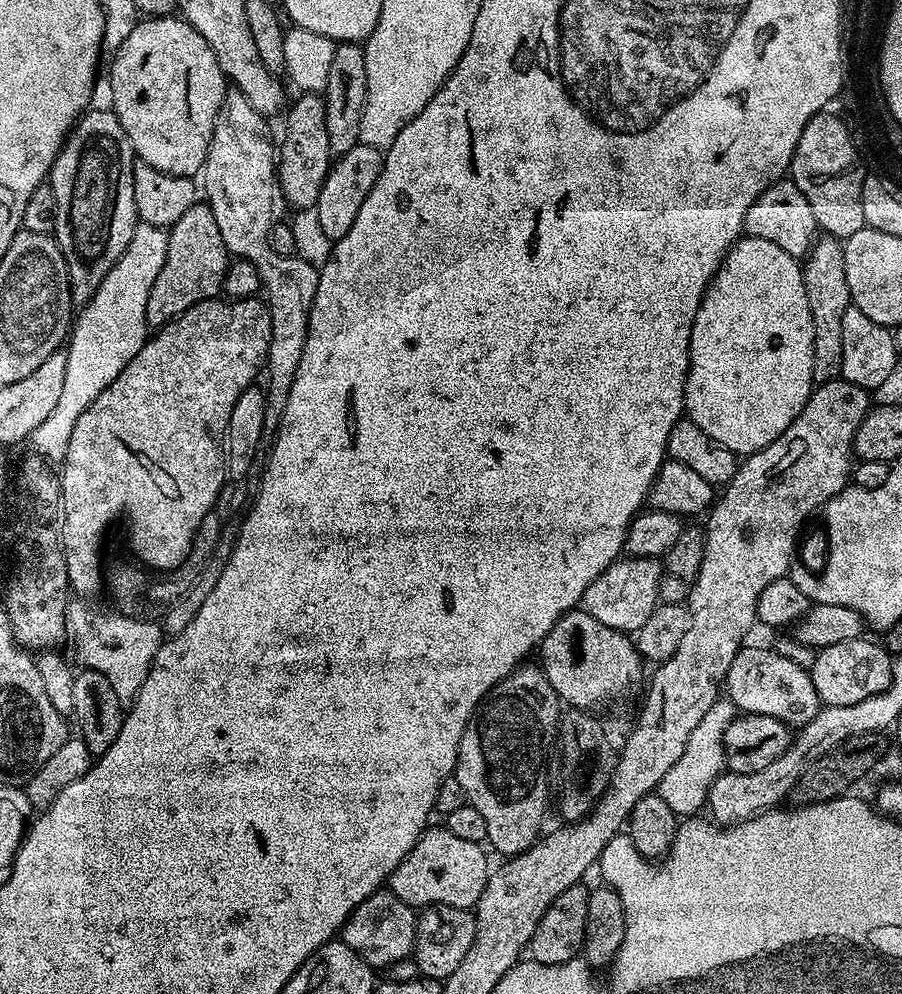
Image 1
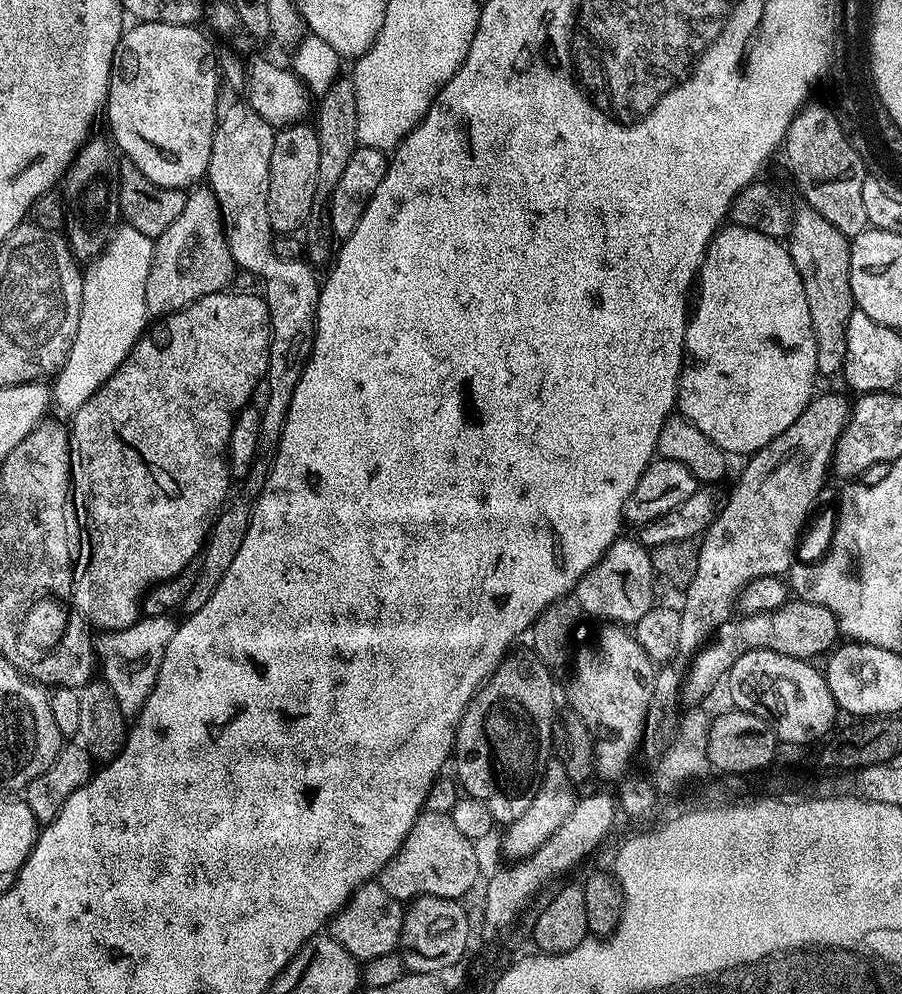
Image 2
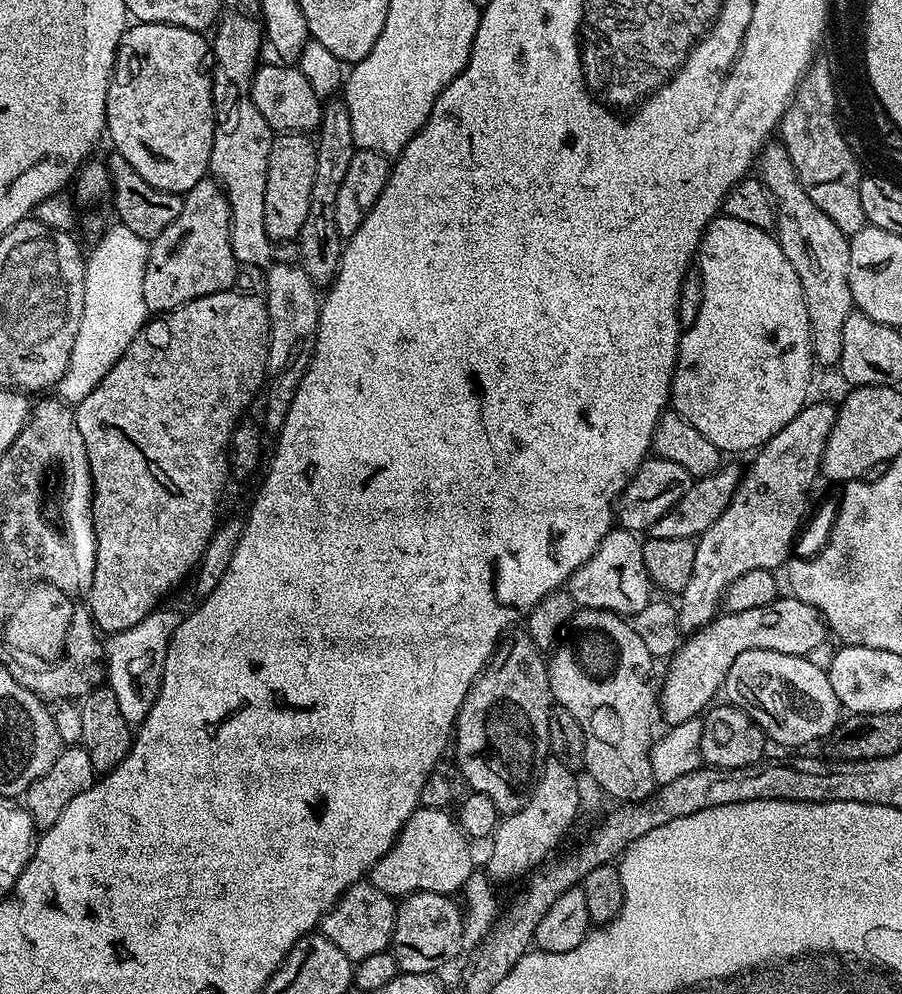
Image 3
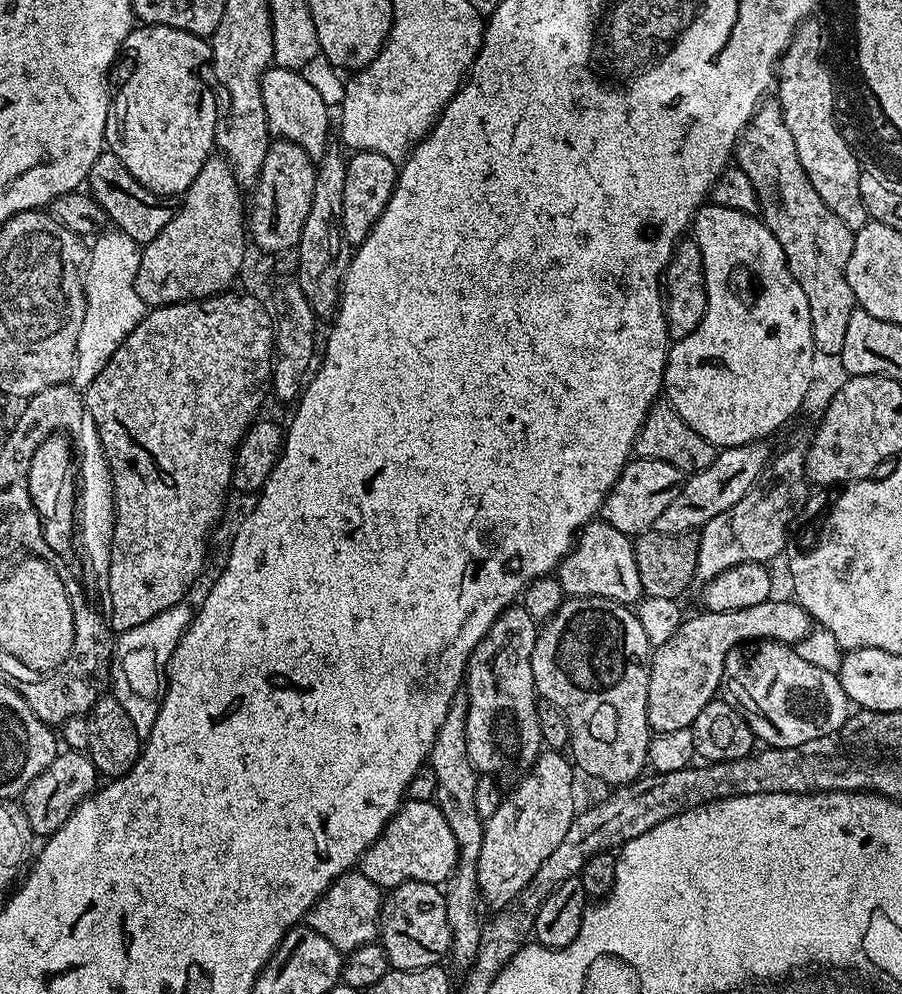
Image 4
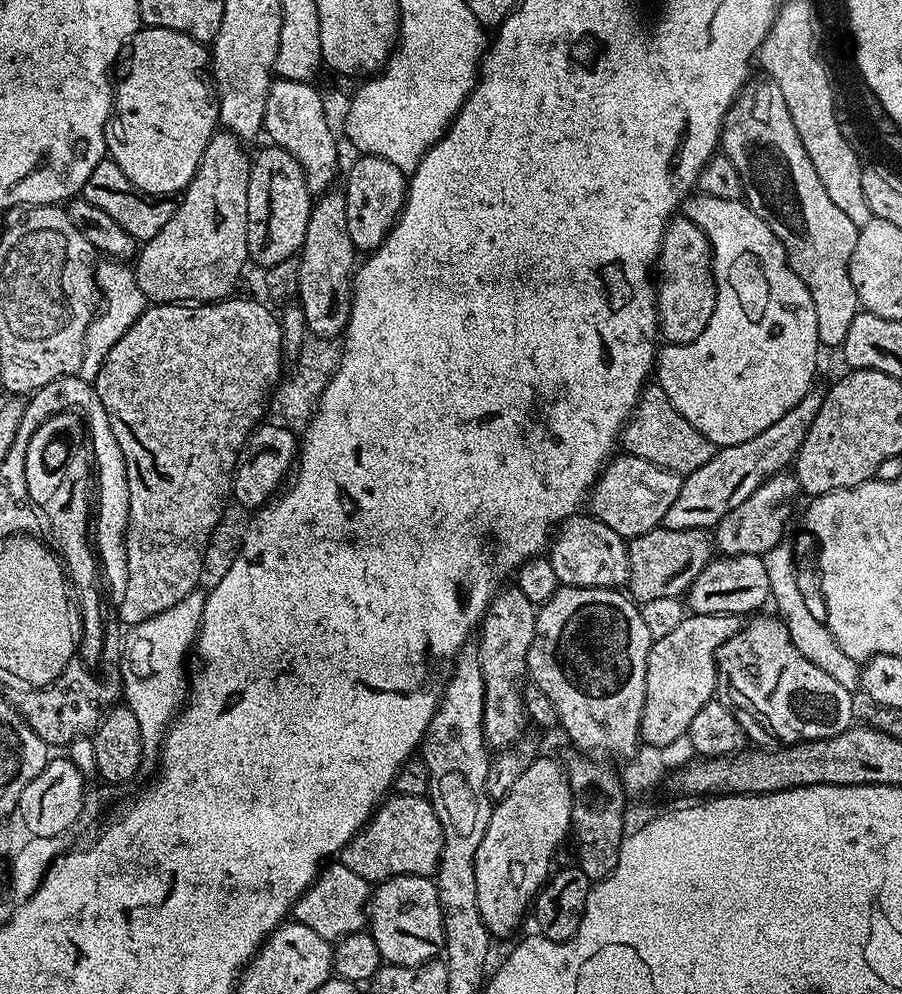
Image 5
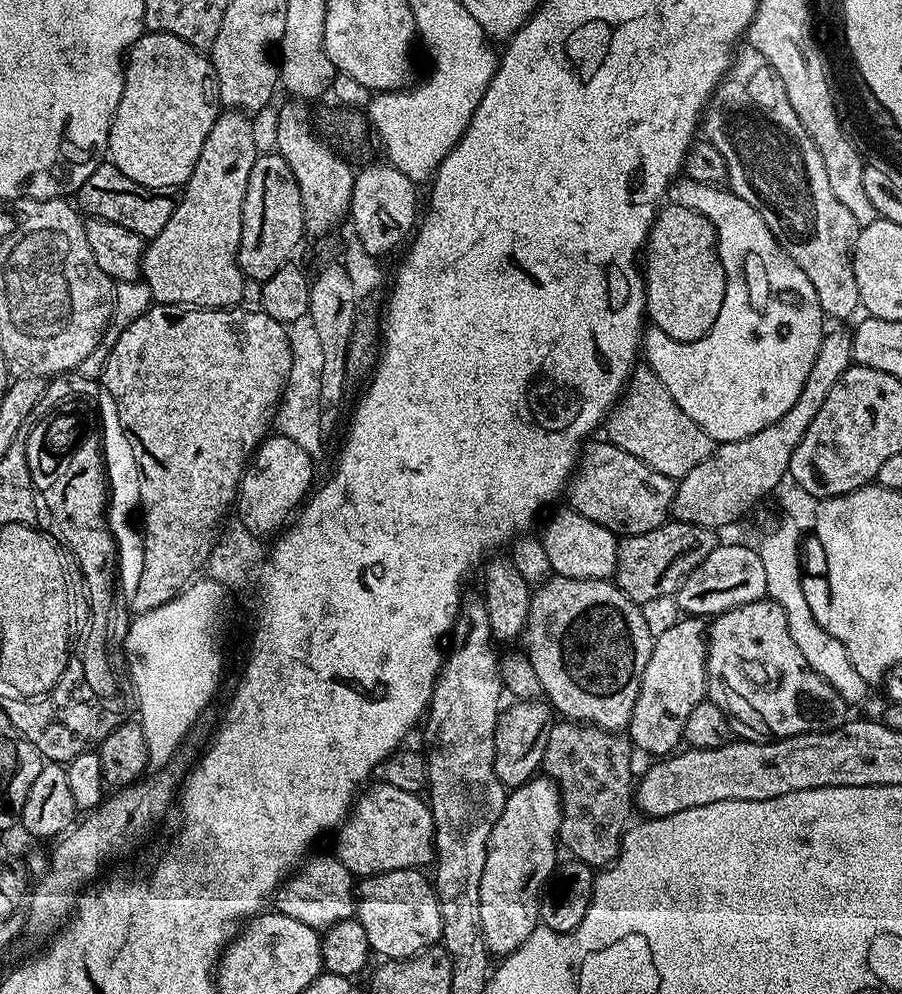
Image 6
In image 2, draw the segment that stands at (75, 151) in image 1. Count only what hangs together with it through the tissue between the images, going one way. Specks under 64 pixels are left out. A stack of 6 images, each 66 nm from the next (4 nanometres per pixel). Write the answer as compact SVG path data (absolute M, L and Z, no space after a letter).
M107 135L84 141L62 177L65 214L63 231L72 255L80 262L92 262L108 247L109 240L122 220L120 211L121 153Z

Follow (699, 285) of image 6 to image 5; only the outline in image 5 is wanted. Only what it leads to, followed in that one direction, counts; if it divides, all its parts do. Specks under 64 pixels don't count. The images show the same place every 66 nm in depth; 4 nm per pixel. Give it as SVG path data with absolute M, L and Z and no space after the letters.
M683 216L675 217L664 232L656 263L657 323L661 337L667 343L689 344L709 324L716 305L716 280L711 266L712 248L704 229Z

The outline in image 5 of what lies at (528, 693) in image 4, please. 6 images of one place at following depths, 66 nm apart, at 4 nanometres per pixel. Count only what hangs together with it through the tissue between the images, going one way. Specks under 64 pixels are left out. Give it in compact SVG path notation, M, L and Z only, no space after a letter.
M504 586L488 603L484 619L480 621L478 645L482 678L485 680L484 739L489 749L513 747L525 735L524 727L529 727L522 685L528 670L528 651L536 633L537 611L537 605L532 604L520 588Z

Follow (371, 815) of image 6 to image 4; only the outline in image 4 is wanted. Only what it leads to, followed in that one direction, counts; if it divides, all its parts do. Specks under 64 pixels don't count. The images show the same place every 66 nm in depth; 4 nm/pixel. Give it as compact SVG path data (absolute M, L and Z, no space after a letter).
M405 799L400 809L392 815L390 822L382 830L382 834L378 834L376 841L360 855L358 871L366 878L370 878L370 882L374 882L382 890L397 888L399 884L411 880L440 886L450 878L459 856L458 842L454 842L454 830L450 830L450 822L446 822L440 807L432 800Z

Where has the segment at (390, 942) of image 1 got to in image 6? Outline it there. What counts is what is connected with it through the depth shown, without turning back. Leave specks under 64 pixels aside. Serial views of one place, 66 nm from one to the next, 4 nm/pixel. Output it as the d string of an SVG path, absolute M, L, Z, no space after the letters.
M312 854L281 883L274 897L274 908L275 911L290 918L298 918L298 922L306 922L306 926L327 930L340 920L350 920L355 917L357 895L357 881L352 872L346 870L346 866L342 866L342 862L337 860L335 855Z

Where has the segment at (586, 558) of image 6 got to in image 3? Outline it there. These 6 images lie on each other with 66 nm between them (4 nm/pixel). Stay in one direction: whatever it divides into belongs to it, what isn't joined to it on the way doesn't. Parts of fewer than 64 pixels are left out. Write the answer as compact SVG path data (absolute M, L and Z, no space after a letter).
M619 526L606 534L594 554L568 579L566 590L580 608L597 608L631 618L654 596L654 585L644 561L641 537Z

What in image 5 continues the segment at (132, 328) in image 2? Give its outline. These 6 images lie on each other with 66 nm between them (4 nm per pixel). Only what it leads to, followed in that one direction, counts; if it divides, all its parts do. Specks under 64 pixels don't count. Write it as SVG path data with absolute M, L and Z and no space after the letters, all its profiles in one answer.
M111 258L101 259L96 266L96 287L102 297L102 303L86 330L84 357L79 371L79 375L89 382L95 381L98 370L103 366L106 354L110 354L114 342L118 342L118 338L122 338L122 334L126 334L126 330L134 326L134 322L144 313L146 307L142 290L138 290L135 271L127 263Z

